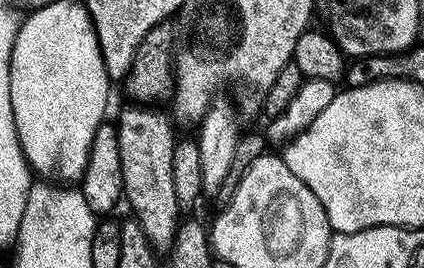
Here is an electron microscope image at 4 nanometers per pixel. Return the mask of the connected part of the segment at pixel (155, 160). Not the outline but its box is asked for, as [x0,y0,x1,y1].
[116,105,182,251]

